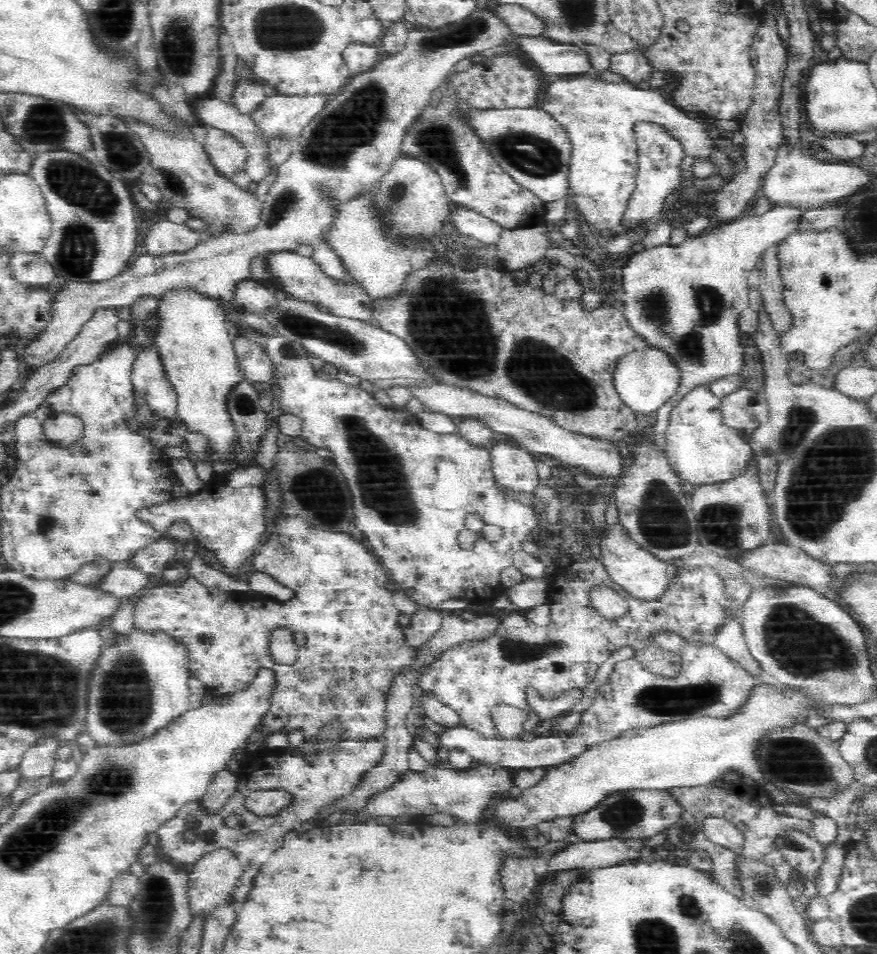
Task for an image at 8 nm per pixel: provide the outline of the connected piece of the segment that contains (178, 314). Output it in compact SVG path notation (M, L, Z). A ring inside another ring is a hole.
M172 287L157 298L152 346L160 355L165 376L176 389L176 418L184 421L189 430L206 434L211 456L228 462L233 456L237 433L225 409L225 396L230 387L245 380L233 351L234 326L226 326L226 310L219 302L197 290Z

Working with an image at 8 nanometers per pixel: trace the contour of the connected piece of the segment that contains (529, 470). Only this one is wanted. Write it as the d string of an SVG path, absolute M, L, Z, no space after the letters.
M498 444L490 455L494 478L506 490L534 494L544 483L538 474L536 460L529 452L508 444Z

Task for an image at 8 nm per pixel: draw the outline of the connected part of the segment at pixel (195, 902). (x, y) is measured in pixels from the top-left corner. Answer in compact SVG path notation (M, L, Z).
M218 848L202 855L189 867L189 895L192 912L196 914L208 914L214 908L224 903L229 894L236 888L245 863L236 852L230 848Z

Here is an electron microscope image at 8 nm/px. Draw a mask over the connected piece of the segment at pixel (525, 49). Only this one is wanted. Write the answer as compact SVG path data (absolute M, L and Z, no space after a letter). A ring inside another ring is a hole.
M522 38L522 52L536 67L552 76L591 76L595 72L592 59L582 45L566 44L548 38Z

